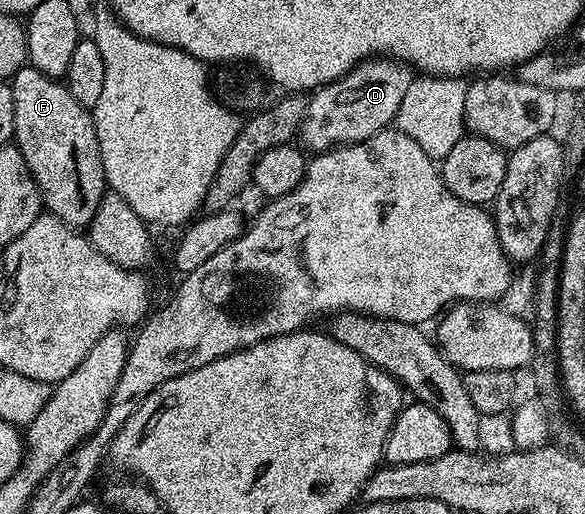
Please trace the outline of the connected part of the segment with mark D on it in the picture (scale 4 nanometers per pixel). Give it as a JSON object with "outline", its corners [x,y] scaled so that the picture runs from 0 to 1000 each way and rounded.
{"outline":[[[643,109],[615,121],[561,167],[547,167],[523,200],[518,237],[509,255],[509,267],[518,268],[516,282],[526,294],[550,296],[581,284],[602,284],[644,265],[674,239],[679,210],[685,210],[685,195],[699,179],[704,150],[704,130],[694,121]]]}

